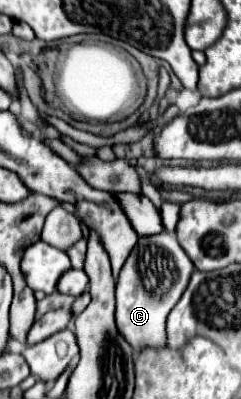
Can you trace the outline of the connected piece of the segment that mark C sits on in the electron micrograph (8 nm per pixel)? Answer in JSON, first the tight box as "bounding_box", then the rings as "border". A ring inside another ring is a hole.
{"bounding_box":[115,233,193,351],"border":[[[157,233],[141,237],[121,267],[117,279],[117,309],[115,323],[121,337],[133,347],[133,351],[161,349],[167,345],[165,319],[177,305],[193,273],[193,263],[177,241],[175,233]]]}

